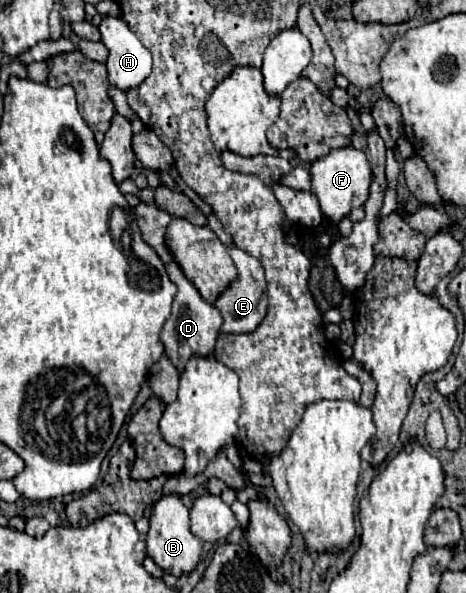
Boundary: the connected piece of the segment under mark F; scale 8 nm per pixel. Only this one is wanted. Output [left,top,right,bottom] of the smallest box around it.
[310,147,372,223]

